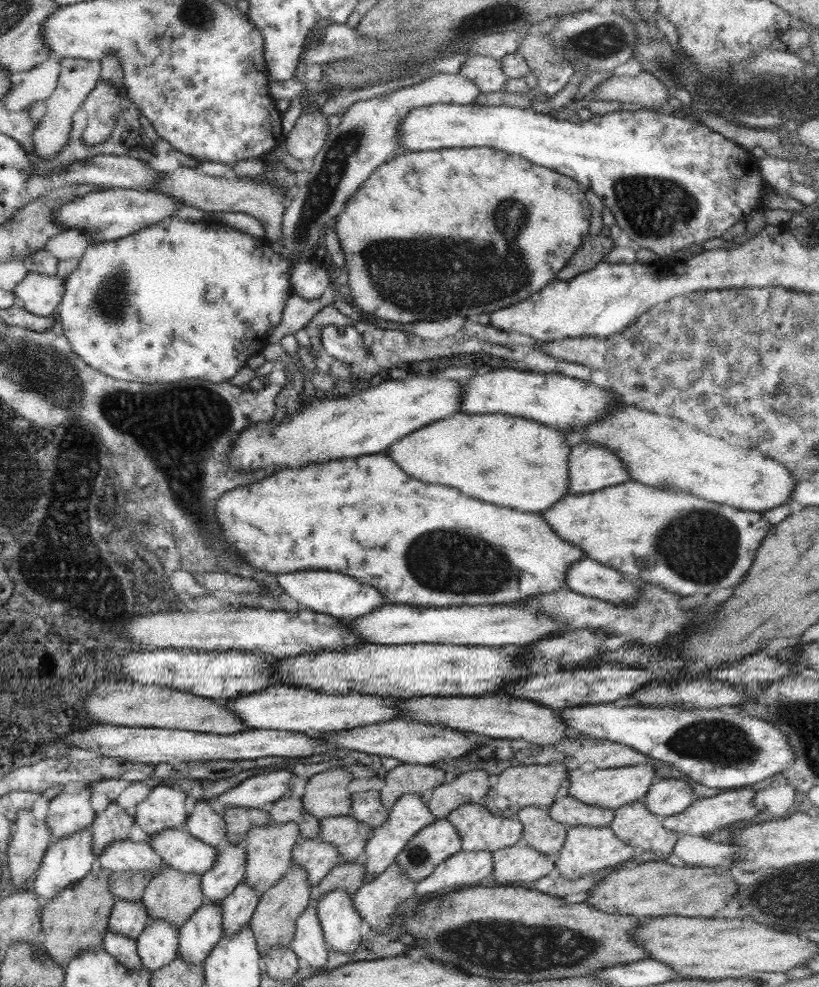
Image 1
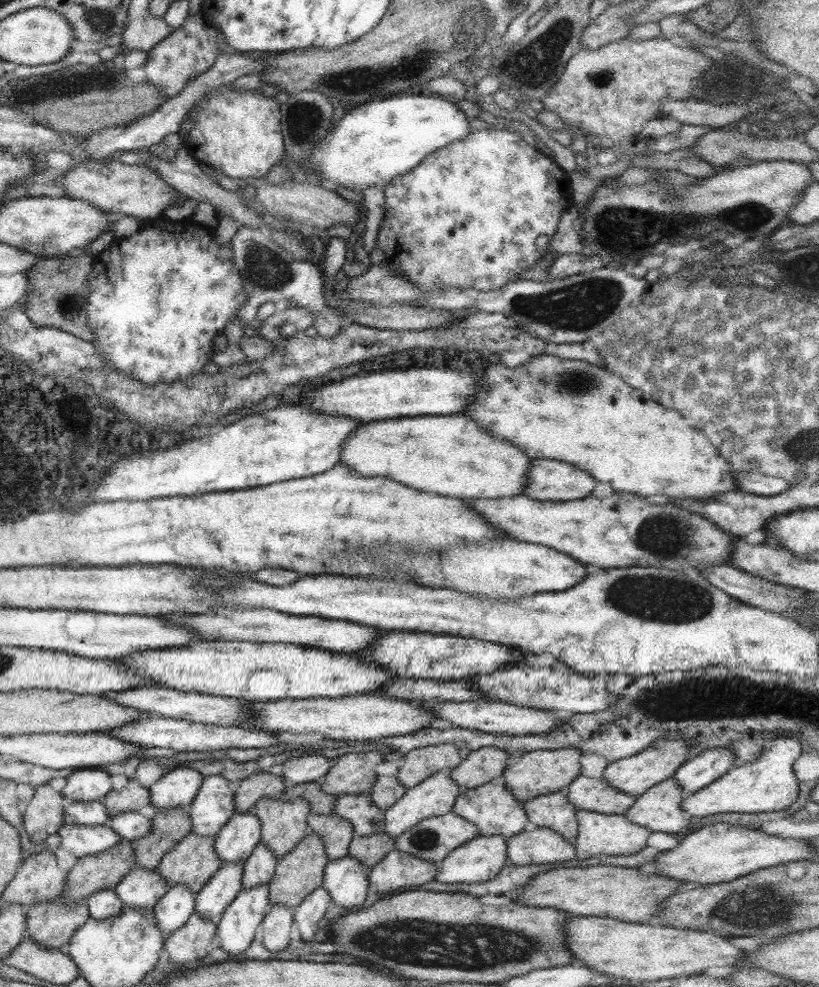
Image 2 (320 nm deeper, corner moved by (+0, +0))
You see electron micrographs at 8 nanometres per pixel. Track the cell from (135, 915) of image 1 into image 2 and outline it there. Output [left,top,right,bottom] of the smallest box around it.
[113,866,169,910]

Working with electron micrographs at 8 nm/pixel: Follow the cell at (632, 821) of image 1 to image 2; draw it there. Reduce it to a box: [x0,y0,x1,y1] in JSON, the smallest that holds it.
[623,777,691,834]

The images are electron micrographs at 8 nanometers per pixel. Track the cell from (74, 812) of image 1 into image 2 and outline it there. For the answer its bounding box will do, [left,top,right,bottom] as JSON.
[61,768,112,803]

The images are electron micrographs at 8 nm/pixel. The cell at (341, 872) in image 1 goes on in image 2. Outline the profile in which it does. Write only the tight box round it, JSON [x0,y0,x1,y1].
[348,832,395,868]

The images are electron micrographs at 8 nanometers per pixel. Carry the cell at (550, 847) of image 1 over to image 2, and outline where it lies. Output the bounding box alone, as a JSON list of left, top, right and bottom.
[523,791,578,844]

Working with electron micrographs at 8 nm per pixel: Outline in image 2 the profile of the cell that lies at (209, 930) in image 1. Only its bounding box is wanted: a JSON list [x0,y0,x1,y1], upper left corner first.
[195,863,243,925]

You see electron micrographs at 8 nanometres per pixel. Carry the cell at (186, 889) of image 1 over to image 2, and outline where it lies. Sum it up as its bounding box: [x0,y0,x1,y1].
[156,832,223,894]

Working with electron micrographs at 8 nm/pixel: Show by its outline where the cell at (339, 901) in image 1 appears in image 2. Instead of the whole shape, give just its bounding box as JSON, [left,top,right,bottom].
[323,856,370,911]

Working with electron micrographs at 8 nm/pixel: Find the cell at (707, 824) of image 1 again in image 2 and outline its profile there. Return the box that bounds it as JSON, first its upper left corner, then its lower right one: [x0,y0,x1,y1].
[683,738,803,817]

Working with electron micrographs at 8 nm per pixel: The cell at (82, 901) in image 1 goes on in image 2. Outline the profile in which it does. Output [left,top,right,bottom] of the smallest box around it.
[61,839,135,903]

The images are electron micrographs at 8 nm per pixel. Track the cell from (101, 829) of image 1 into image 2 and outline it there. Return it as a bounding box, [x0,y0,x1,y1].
[102,779,151,818]

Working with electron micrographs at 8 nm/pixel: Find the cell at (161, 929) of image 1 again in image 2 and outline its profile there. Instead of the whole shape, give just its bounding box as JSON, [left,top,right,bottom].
[152,884,195,936]

